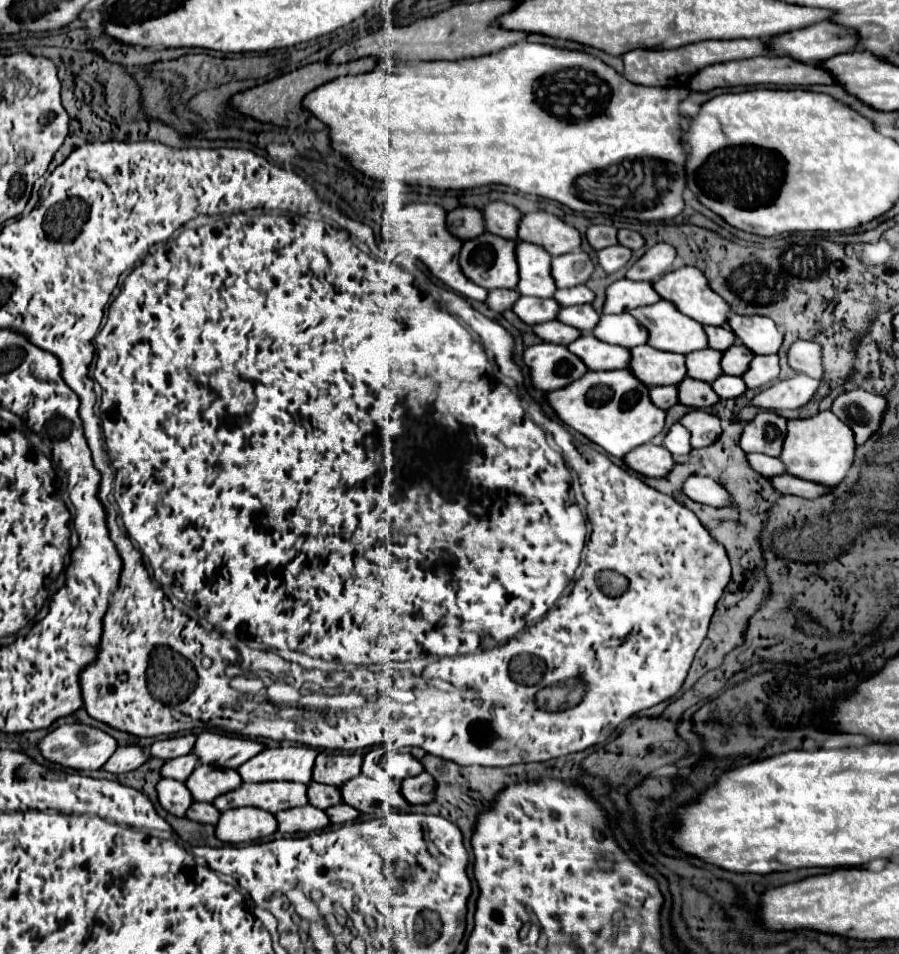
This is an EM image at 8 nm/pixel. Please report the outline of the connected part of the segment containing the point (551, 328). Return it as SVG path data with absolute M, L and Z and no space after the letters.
M551 320L551 322L543 322L543 324L535 324L533 326L533 332L543 340L543 342L549 342L549 344L561 344L561 346L567 346L571 344L575 338L581 336L579 330L571 328L571 326L565 326L557 320Z

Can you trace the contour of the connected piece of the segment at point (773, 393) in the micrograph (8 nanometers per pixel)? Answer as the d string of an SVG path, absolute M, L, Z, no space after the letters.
M795 374L787 380L775 382L773 386L761 390L755 398L751 398L749 406L759 410L785 410L785 408L801 408L815 394L819 380L807 378L805 374Z

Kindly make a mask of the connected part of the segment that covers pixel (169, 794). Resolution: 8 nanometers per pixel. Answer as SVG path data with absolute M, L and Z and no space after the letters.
M165 778L165 780L159 780L155 788L157 788L157 800L161 808L173 816L183 816L187 808L193 804L189 790L183 786L183 782Z

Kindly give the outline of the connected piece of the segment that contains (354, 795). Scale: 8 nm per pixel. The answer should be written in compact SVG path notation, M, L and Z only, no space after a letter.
M361 774L341 784L339 792L345 804L353 806L363 814L379 814L381 808L407 808L407 800L403 800L403 796L393 796L393 792L401 792L401 784L395 780L379 784Z

